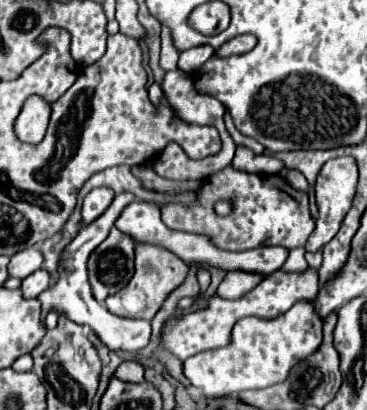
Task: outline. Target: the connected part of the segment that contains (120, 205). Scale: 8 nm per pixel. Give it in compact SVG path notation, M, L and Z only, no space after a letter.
M123 192L123 194L115 196L115 200L111 202L111 206L105 210L105 214L101 218L97 218L89 226L81 228L79 234L73 238L73 242L69 242L69 246L65 246L65 250L61 252L61 262L57 266L57 272L59 272L57 282L53 282L49 286L49 290L45 290L45 294L37 296L37 300L41 302L41 322L45 322L45 316L51 312L51 308L55 308L59 314L65 314L69 320L73 320L73 322L77 322L81 326L87 324L107 348L123 350L123 352L139 352L139 350L143 350L147 346L147 340L151 338L151 324L147 320L133 320L133 318L129 320L129 318L115 316L103 304L99 304L93 298L91 286L87 282L87 258L107 238L109 230L113 228L115 218L131 202L133 202L133 194L131 192Z

